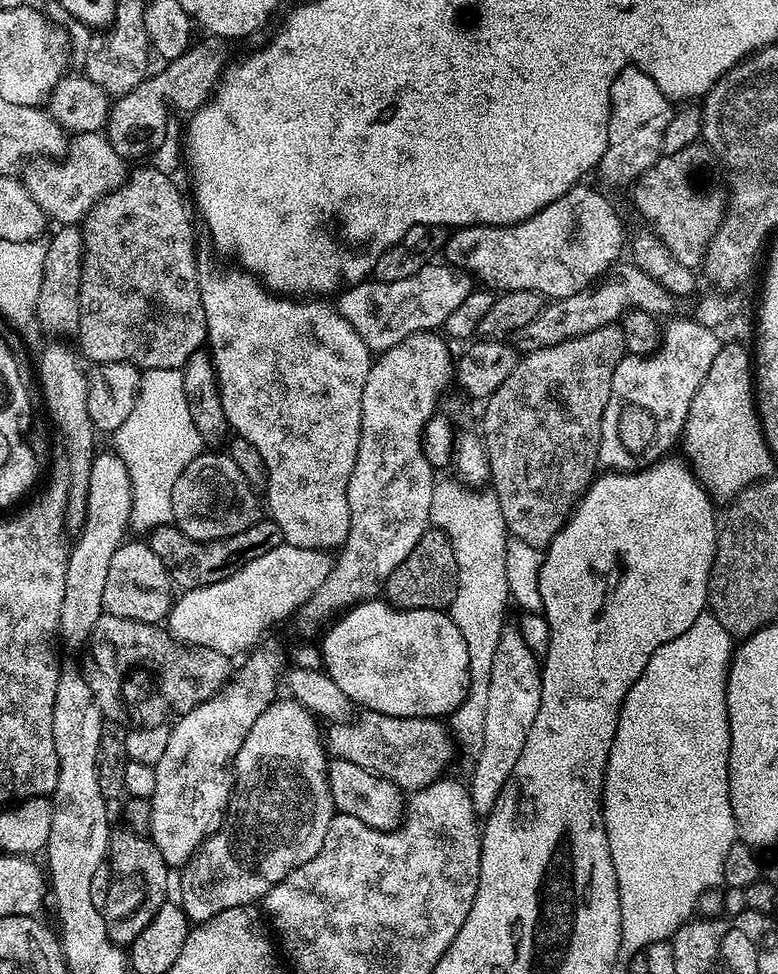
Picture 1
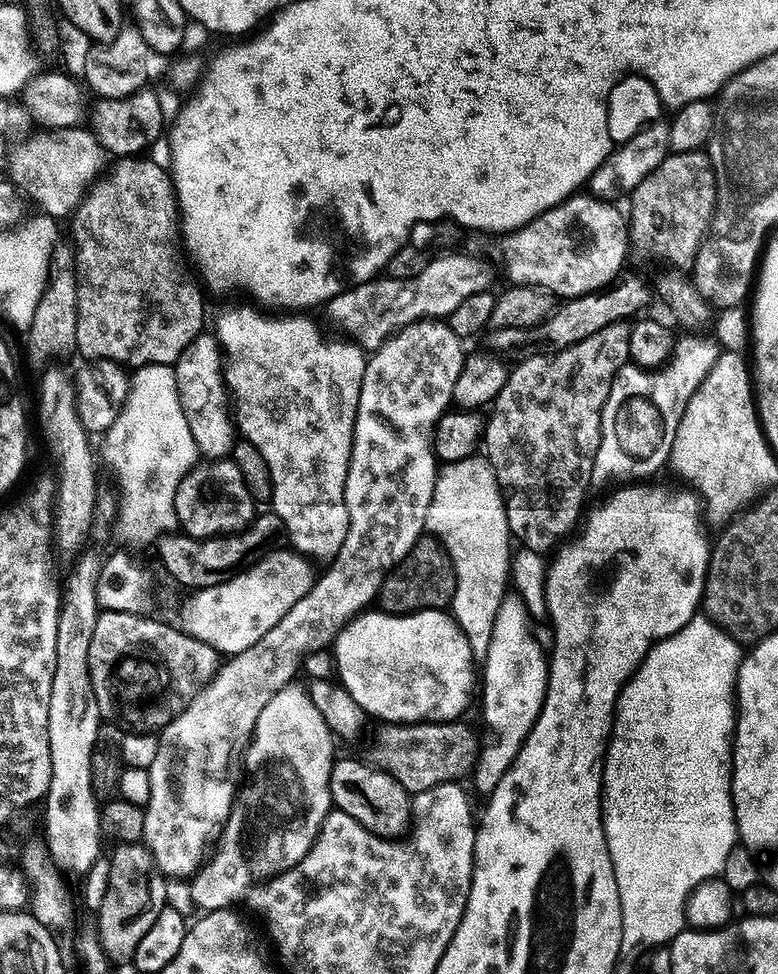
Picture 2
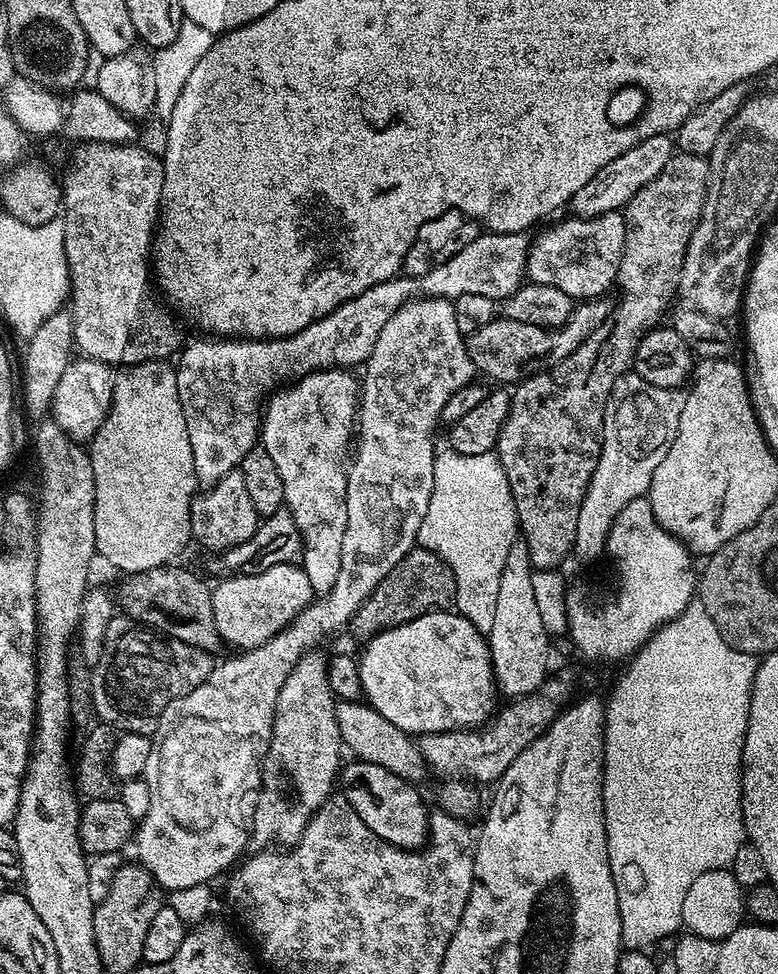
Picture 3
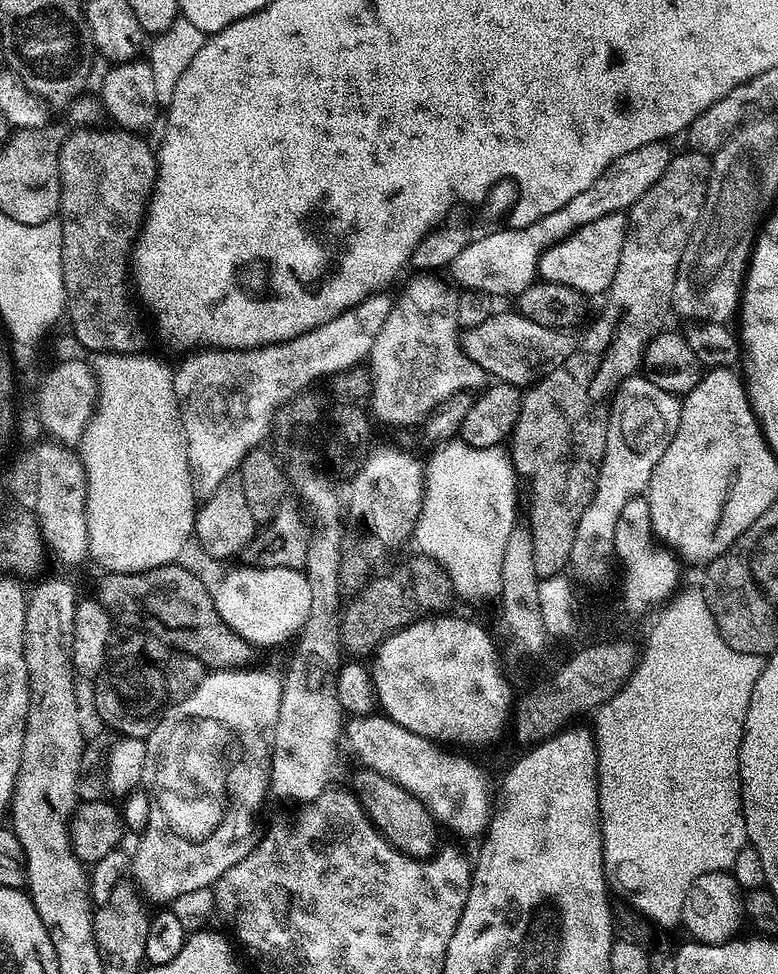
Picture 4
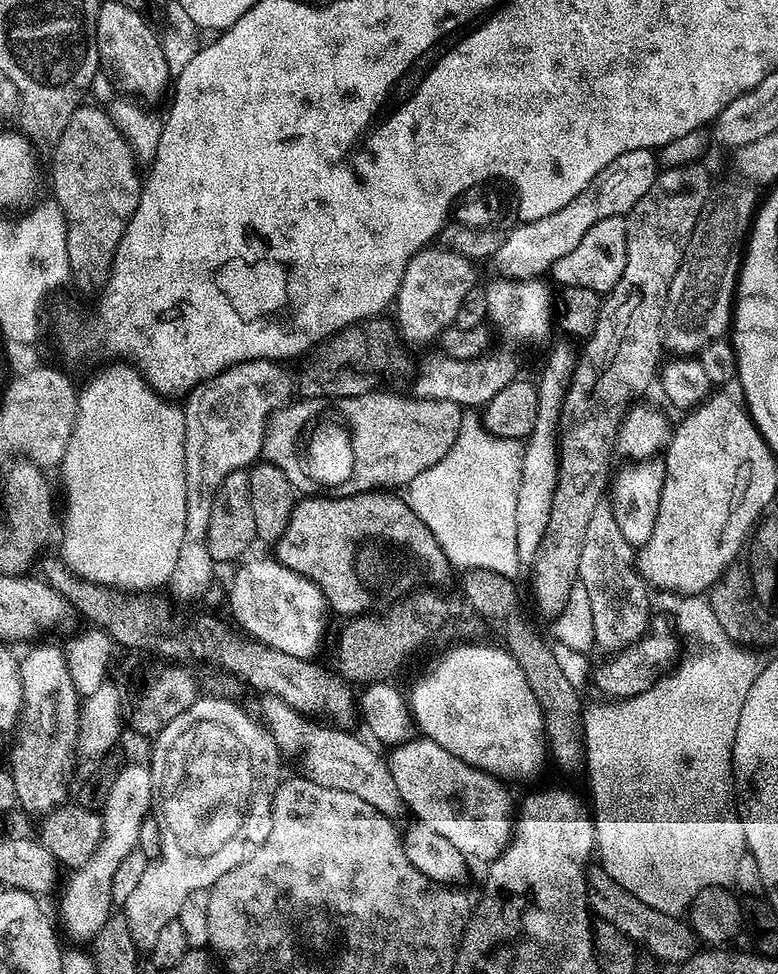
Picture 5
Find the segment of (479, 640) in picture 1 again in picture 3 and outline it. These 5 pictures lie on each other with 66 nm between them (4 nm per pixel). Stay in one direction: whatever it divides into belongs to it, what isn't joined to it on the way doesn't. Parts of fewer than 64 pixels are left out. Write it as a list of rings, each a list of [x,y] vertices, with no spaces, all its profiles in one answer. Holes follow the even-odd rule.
[[[453,450],[442,451],[435,457],[435,479],[438,481],[433,486],[433,492],[430,494],[429,510],[426,511],[426,516],[422,519],[420,535],[418,539],[419,547],[430,550],[434,554],[438,554],[448,563],[450,570],[454,574],[454,582],[456,583],[456,598],[454,601],[455,611],[460,615],[465,616],[469,622],[480,632],[487,634],[494,621],[494,610],[498,599],[498,586],[502,579],[502,570],[506,565],[507,551],[510,550],[513,541],[518,536],[518,525],[516,519],[515,502],[512,499],[511,486],[508,485],[507,475],[504,473],[504,467],[500,464],[500,459],[492,452],[482,454],[474,454],[467,456],[464,453]]]

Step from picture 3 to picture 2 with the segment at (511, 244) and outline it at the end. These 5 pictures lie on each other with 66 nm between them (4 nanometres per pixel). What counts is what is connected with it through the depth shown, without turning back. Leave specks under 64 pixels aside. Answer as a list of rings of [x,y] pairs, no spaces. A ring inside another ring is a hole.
[[[440,254],[437,260],[434,258],[429,259],[421,270],[421,273],[417,276],[410,277],[408,279],[393,278],[391,276],[379,276],[375,280],[368,280],[366,283],[358,284],[353,288],[348,288],[344,292],[340,292],[334,297],[334,299],[329,300],[328,303],[324,306],[324,311],[326,311],[326,316],[329,322],[336,328],[342,330],[344,333],[348,334],[347,336],[353,343],[359,345],[360,348],[363,348],[366,352],[376,351],[385,343],[385,341],[393,335],[398,329],[404,328],[408,324],[412,324],[416,320],[423,320],[425,318],[448,318],[452,311],[455,310],[456,306],[461,305],[466,298],[472,294],[478,294],[485,290],[491,289],[492,284],[492,268],[484,260],[479,260],[476,256],[444,256],[448,254]]]

